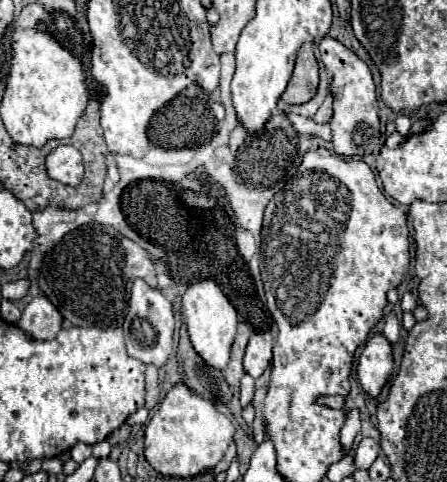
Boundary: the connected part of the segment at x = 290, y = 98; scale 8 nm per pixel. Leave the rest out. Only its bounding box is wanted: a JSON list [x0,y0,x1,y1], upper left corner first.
[281,42,319,104]

